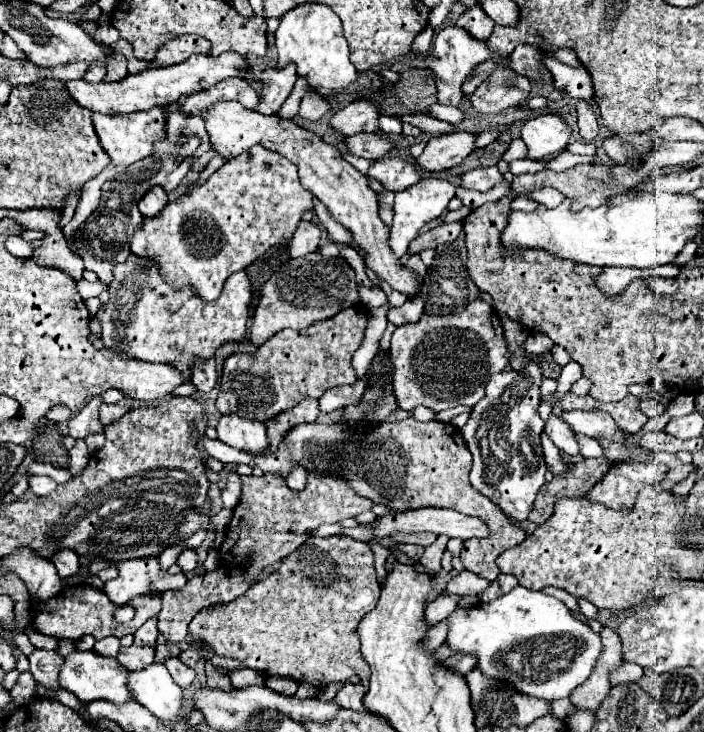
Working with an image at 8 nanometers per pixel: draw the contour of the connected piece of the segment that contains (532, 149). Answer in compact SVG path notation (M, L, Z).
M537 116L521 126L521 140L527 146L527 158L545 158L567 148L571 128L557 116Z

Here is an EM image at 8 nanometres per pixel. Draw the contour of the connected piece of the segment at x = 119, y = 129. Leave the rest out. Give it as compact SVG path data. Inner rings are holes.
M147 110L147 112L141 112L141 114L121 114L121 116L103 116L103 122L93 122L95 126L95 132L99 136L99 142L103 146L103 150L107 152L107 156L111 158L109 166L103 168L103 172L99 176L95 176L93 180L85 182L85 188L81 190L81 200L79 200L79 206L77 206L77 212L73 216L73 220L63 228L65 230L65 236L67 240L75 236L75 230L89 218L89 214L97 208L99 204L99 188L107 182L107 180L113 180L117 174L125 172L127 166L131 166L133 162L149 156L153 152L153 142L155 140L161 140L165 136L165 116L161 114L161 110Z

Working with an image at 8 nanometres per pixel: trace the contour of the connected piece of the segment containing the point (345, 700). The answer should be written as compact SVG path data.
M347 682L339 692L337 692L337 702L341 702L343 708L351 708L351 710L363 710L363 698L365 698L365 686L361 682L351 684Z

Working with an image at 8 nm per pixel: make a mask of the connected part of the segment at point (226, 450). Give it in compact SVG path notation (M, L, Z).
M197 426L191 428L193 430L193 436L195 440L205 448L205 452L217 460L221 460L223 464L249 464L249 466L255 466L251 456L245 454L245 452L239 452L235 448L229 448L227 444L221 444L219 440L211 440L205 432L201 432Z

